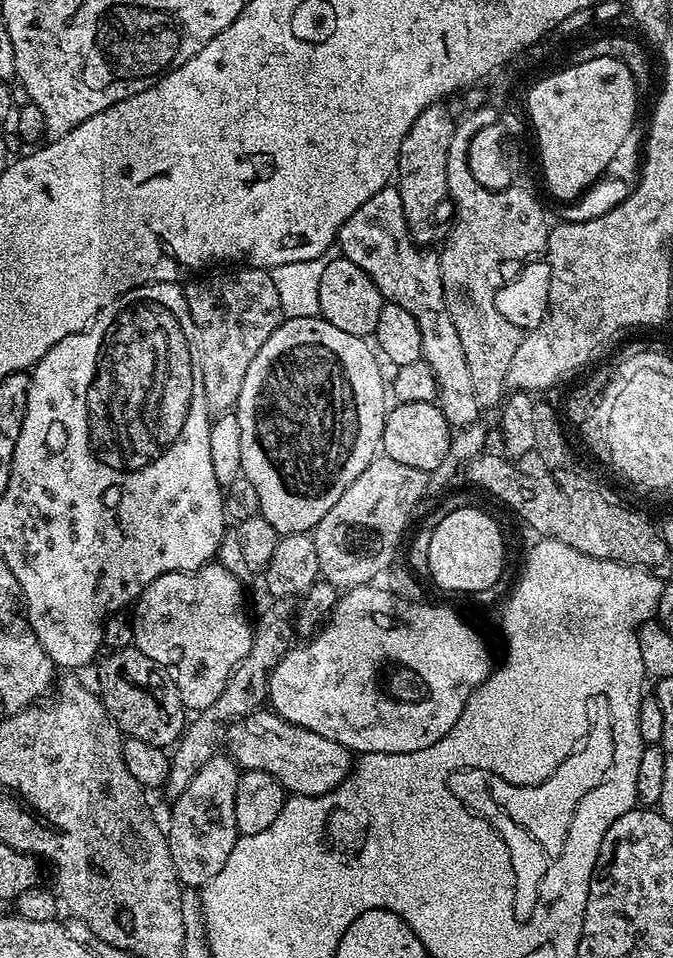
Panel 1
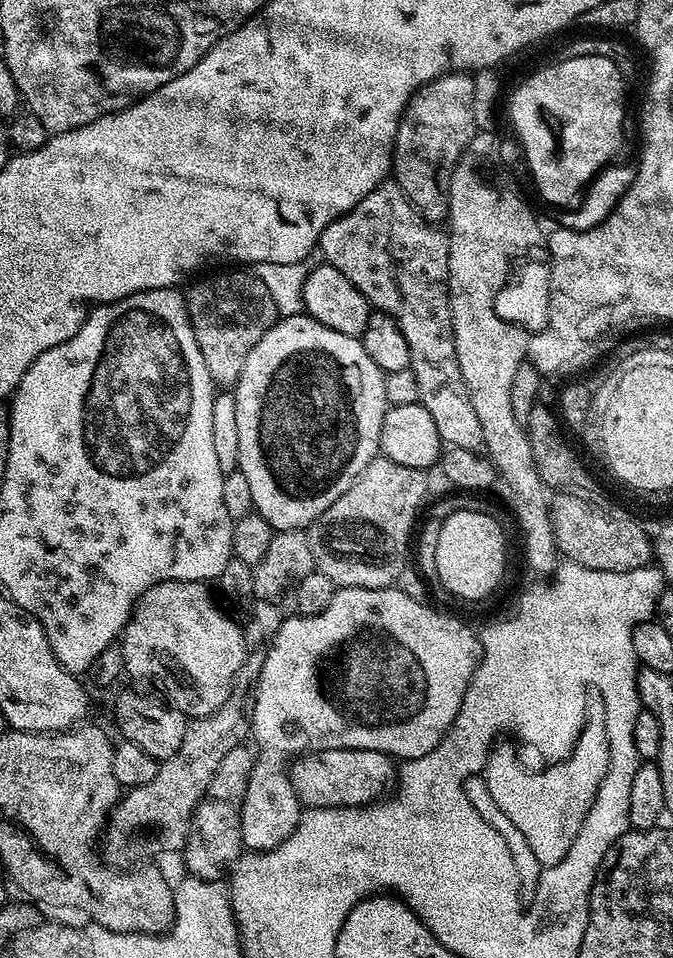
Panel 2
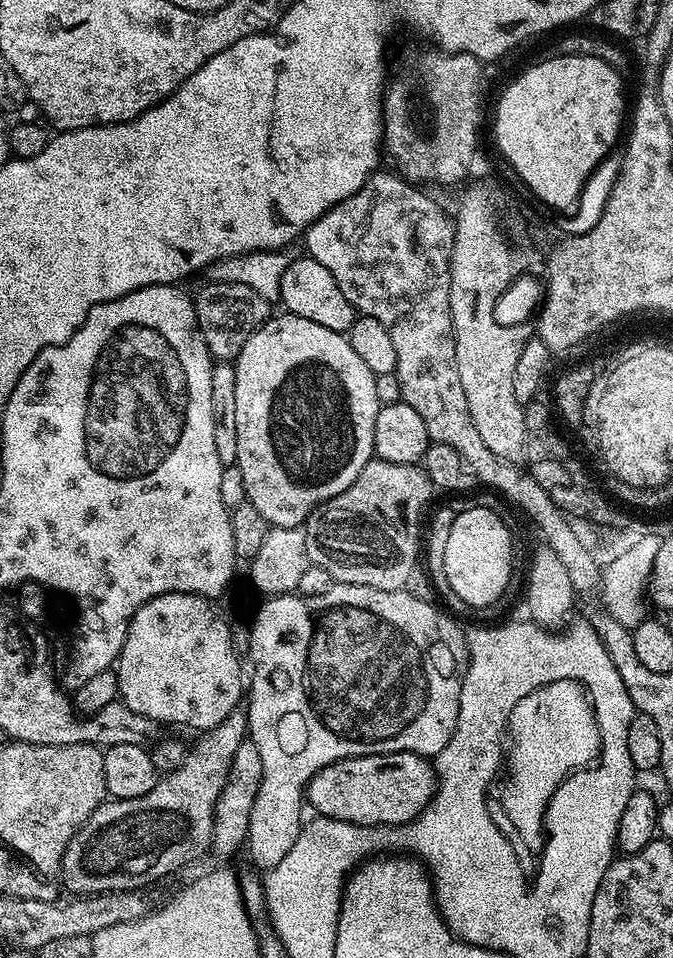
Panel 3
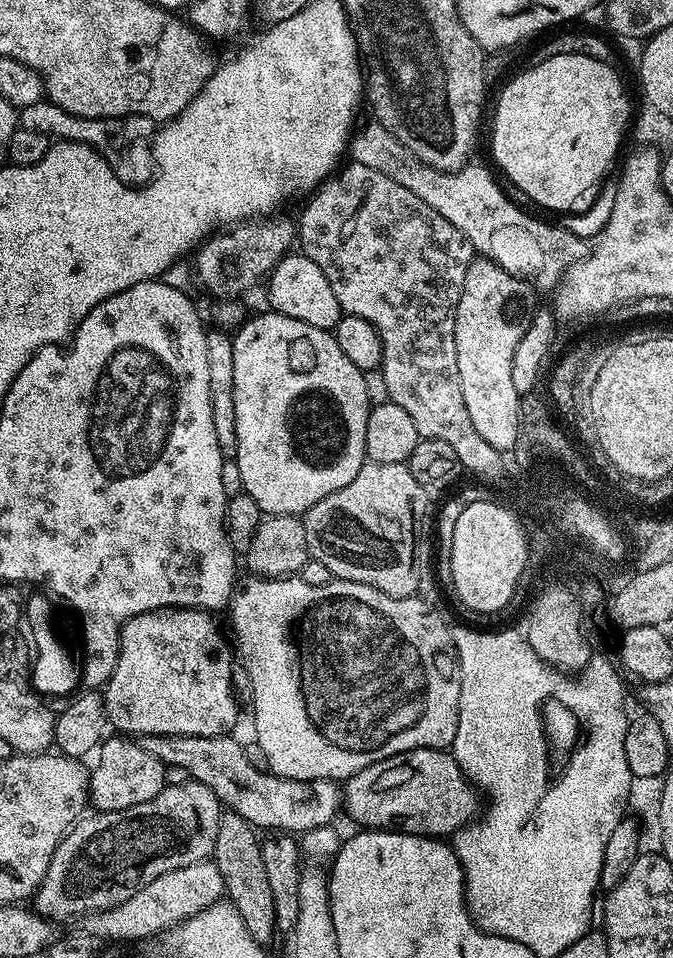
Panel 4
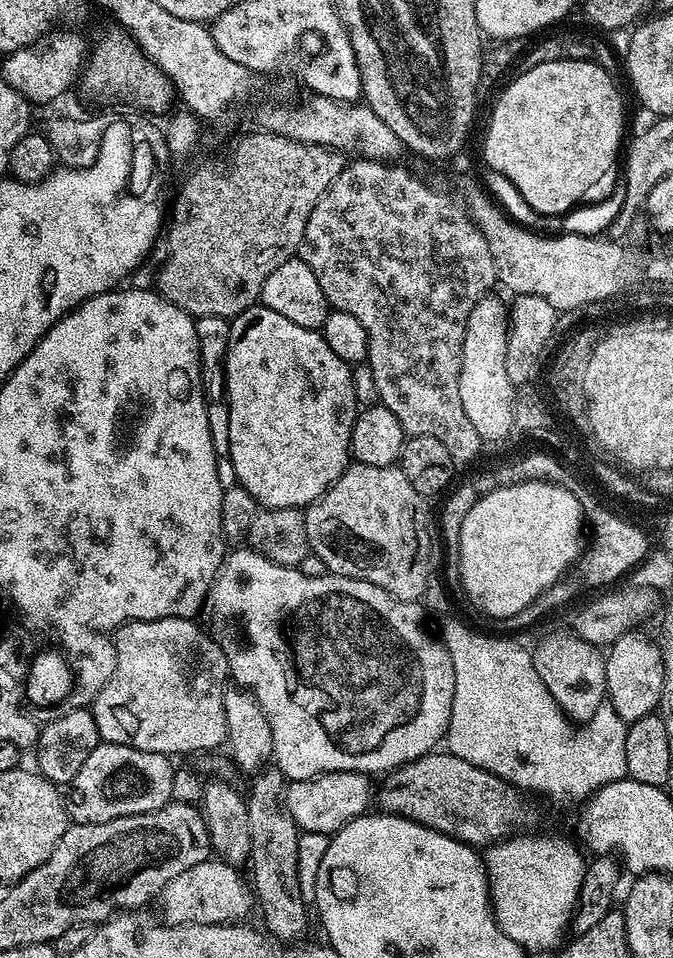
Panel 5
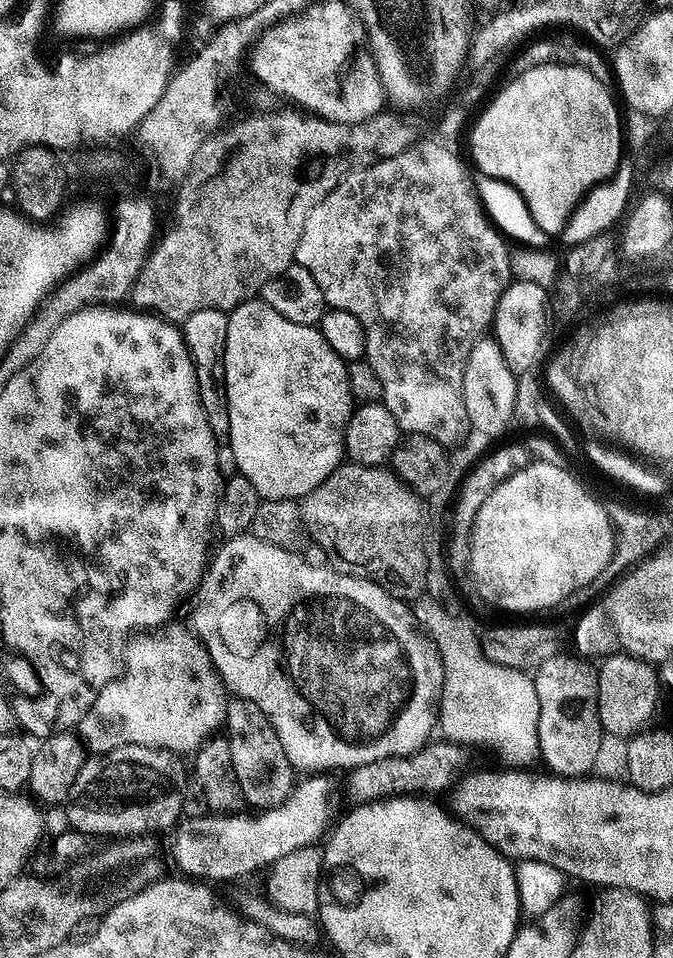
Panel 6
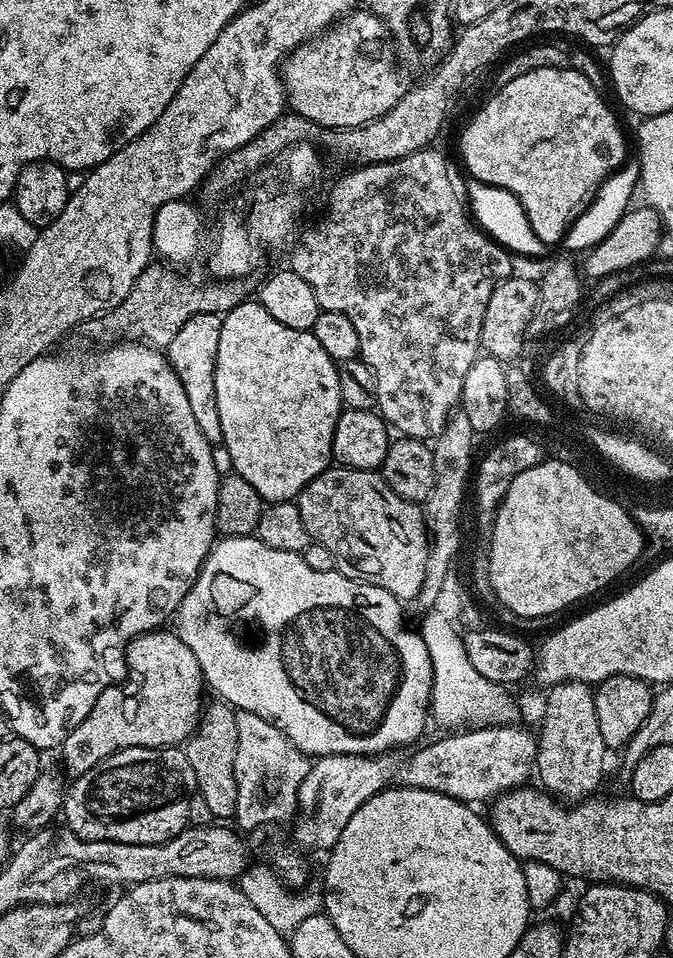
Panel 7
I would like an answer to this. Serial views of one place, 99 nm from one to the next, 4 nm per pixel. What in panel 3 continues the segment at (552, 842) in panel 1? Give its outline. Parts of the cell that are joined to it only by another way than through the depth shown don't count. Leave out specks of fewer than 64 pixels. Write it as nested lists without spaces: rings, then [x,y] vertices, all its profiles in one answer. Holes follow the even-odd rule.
[[[552,684],[552,688],[544,688],[544,692],[536,692],[536,696],[528,696],[528,700],[524,700],[524,704],[532,704],[532,712],[528,712],[528,716],[524,716],[524,704],[516,704],[516,712],[512,712],[512,728],[516,728],[516,732],[512,732],[512,738],[506,742],[508,781],[504,784],[504,796],[501,795],[499,801],[506,814],[510,814],[510,822],[514,822],[518,834],[522,834],[522,842],[530,846],[533,854],[544,849],[544,822],[549,802],[556,795],[558,786],[565,783],[575,770],[595,763],[600,755],[601,736],[595,710],[592,704],[584,704],[585,696],[580,696],[580,688],[576,688],[576,684]],[[524,720],[532,720],[532,728],[524,728]]]

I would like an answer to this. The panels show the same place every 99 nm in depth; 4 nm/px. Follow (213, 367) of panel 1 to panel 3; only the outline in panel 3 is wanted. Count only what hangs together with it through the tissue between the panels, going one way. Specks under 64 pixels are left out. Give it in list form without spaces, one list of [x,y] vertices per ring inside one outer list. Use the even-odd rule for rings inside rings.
[[[242,282],[205,283],[200,293],[195,293],[198,330],[208,347],[208,355],[216,362],[232,362],[239,356],[242,346],[273,315],[273,305],[258,290],[242,286]]]

